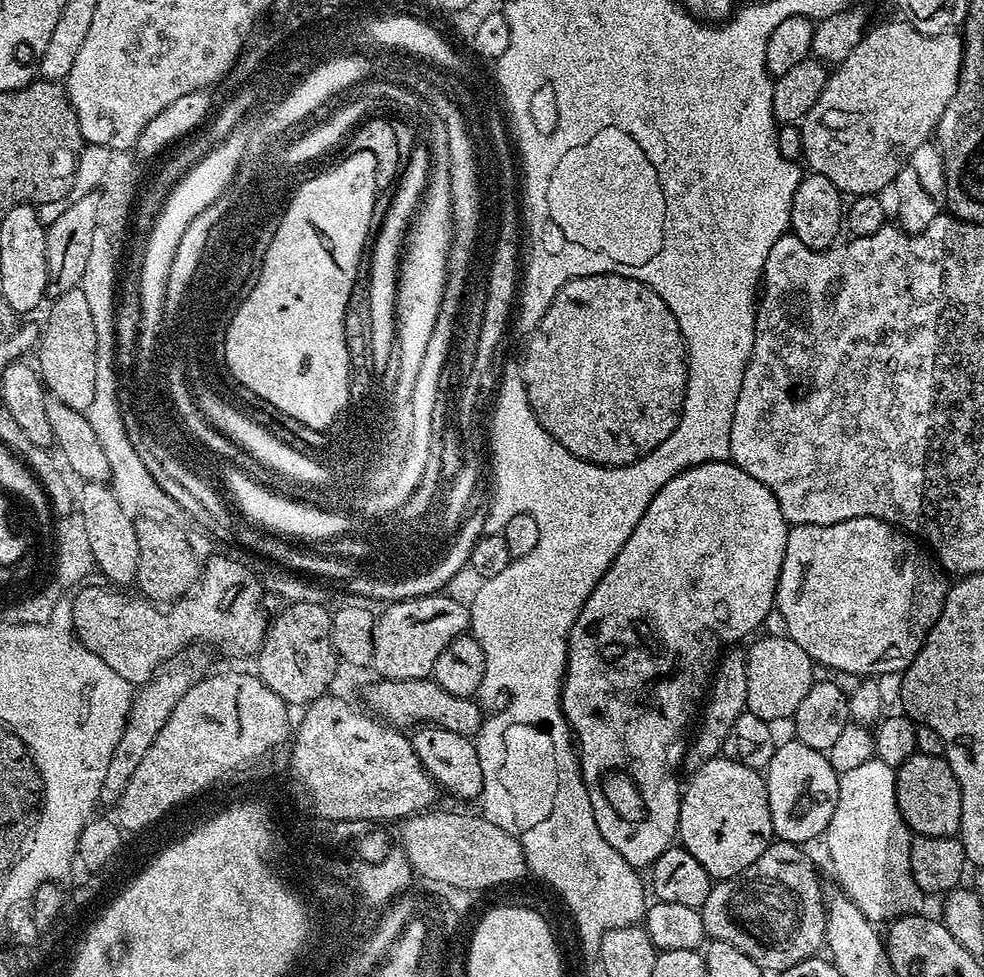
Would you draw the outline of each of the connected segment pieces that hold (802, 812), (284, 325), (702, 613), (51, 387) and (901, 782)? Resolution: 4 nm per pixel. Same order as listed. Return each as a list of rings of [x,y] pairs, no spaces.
[[[797,739],[782,743],[777,745],[774,757],[764,769],[764,777],[772,833],[777,839],[802,846],[827,831],[837,806],[840,780],[825,753]]]
[[[349,151],[349,156],[345,160],[337,162],[333,168],[328,168],[325,172],[312,174],[295,193],[288,202],[288,209],[284,212],[282,222],[270,242],[270,250],[266,250],[266,258],[262,262],[262,270],[254,282],[254,290],[246,294],[242,306],[234,314],[234,318],[228,327],[225,338],[225,358],[228,369],[232,371],[234,378],[240,383],[241,389],[247,390],[251,395],[262,398],[266,402],[274,402],[282,414],[290,414],[290,418],[298,418],[307,428],[321,430],[332,416],[336,416],[336,408],[344,404],[346,399],[346,386],[350,385],[352,367],[348,364],[348,347],[346,346],[346,334],[344,333],[344,319],[346,318],[346,302],[350,302],[352,287],[358,274],[358,266],[362,263],[363,254],[366,252],[366,245],[370,240],[368,227],[374,224],[374,204],[378,193],[378,181],[376,179],[376,159],[374,154],[369,152]]]
[[[715,460],[714,462],[706,462],[705,464],[699,464],[693,468],[688,468],[685,472],[679,472],[677,476],[670,478],[670,482],[666,482],[666,486],[662,486],[662,490],[658,490],[658,494],[654,494],[650,506],[646,506],[646,514],[642,514],[638,526],[634,526],[634,534],[630,534],[630,538],[626,538],[622,550],[618,550],[614,562],[606,570],[606,574],[600,579],[598,586],[594,586],[594,590],[590,594],[590,598],[586,598],[586,602],[582,606],[582,610],[574,622],[574,626],[568,631],[568,665],[564,671],[564,689],[560,695],[560,705],[564,711],[564,717],[568,719],[568,727],[572,730],[574,744],[578,749],[580,773],[584,779],[586,790],[590,794],[590,810],[594,810],[594,822],[598,826],[598,830],[602,830],[602,838],[606,838],[606,842],[610,842],[610,846],[614,846],[614,850],[618,850],[618,854],[622,854],[622,858],[626,858],[626,862],[630,862],[630,866],[634,869],[647,869],[666,851],[667,848],[673,847],[674,841],[677,839],[680,826],[682,780],[679,780],[679,778],[676,777],[676,768],[678,772],[678,769],[684,763],[686,741],[690,736],[690,728],[688,732],[688,723],[691,722],[692,715],[694,715],[694,720],[694,717],[698,712],[698,705],[705,699],[706,693],[709,691],[710,677],[713,675],[714,669],[717,667],[718,661],[722,656],[722,651],[720,652],[720,640],[740,640],[743,636],[748,635],[748,637],[751,637],[753,635],[751,632],[754,631],[768,615],[773,615],[776,602],[776,587],[778,586],[780,571],[782,570],[782,558],[786,554],[786,538],[788,537],[789,527],[788,521],[785,520],[784,515],[782,514],[782,506],[778,506],[778,498],[774,498],[772,491],[766,486],[762,486],[762,482],[758,482],[758,478],[750,478],[750,474],[746,474],[746,470],[742,470],[736,464],[731,463],[728,460]]]
[[[80,288],[55,297],[51,303],[52,309],[48,312],[44,332],[42,328],[38,336],[38,349],[40,348],[38,371],[51,397],[77,411],[92,398],[93,365],[96,363],[93,352],[97,346],[97,342],[93,340],[91,324],[94,317],[90,315],[86,294],[82,294]]]
[[[943,756],[910,757],[896,769],[896,801],[902,818],[916,836],[956,836],[962,818],[962,794],[958,778]]]

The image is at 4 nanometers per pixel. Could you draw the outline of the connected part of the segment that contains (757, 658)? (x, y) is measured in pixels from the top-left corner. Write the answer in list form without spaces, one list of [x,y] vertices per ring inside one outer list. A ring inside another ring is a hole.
[[[779,635],[753,639],[753,644],[746,648],[747,711],[767,721],[795,717],[802,698],[806,698],[806,690],[810,690],[814,683],[814,661],[806,654],[806,650],[802,650],[798,642],[789,640],[787,635]]]

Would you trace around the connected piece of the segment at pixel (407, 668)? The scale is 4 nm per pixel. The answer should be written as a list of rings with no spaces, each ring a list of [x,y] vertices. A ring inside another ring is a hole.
[[[437,594],[434,596],[419,596],[418,598],[410,598],[409,600],[394,600],[387,605],[388,608],[384,613],[379,613],[378,619],[375,621],[375,629],[373,632],[373,656],[370,665],[371,671],[376,671],[375,675],[377,677],[383,678],[385,680],[423,680],[425,678],[431,677],[432,667],[434,662],[438,658],[438,654],[442,654],[442,650],[446,650],[446,646],[454,638],[465,635],[470,628],[470,608],[467,603],[464,604],[460,600],[455,600],[454,597],[448,596],[449,594]]]

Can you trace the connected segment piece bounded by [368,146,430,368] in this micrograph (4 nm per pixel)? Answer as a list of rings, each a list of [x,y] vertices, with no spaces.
[[[416,146],[412,153],[403,161],[400,175],[391,189],[392,197],[390,206],[382,213],[380,233],[375,233],[370,244],[370,267],[368,270],[368,289],[370,290],[370,334],[374,354],[372,365],[377,368],[380,364],[391,365],[394,360],[394,345],[396,343],[396,281],[400,279],[402,267],[402,251],[400,247],[406,244],[409,235],[408,223],[412,215],[418,212],[422,201],[428,191],[430,179],[430,165],[428,162],[428,151],[423,146]]]

